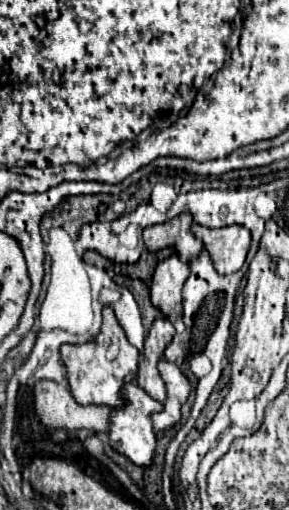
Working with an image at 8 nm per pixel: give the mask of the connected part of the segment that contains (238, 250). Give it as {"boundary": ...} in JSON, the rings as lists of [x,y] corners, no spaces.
{"boundary":[[[193,223],[191,230],[195,237],[203,241],[211,255],[215,271],[219,275],[235,273],[243,267],[247,251],[251,247],[251,233],[241,225],[229,225],[221,229],[209,229]]]}

